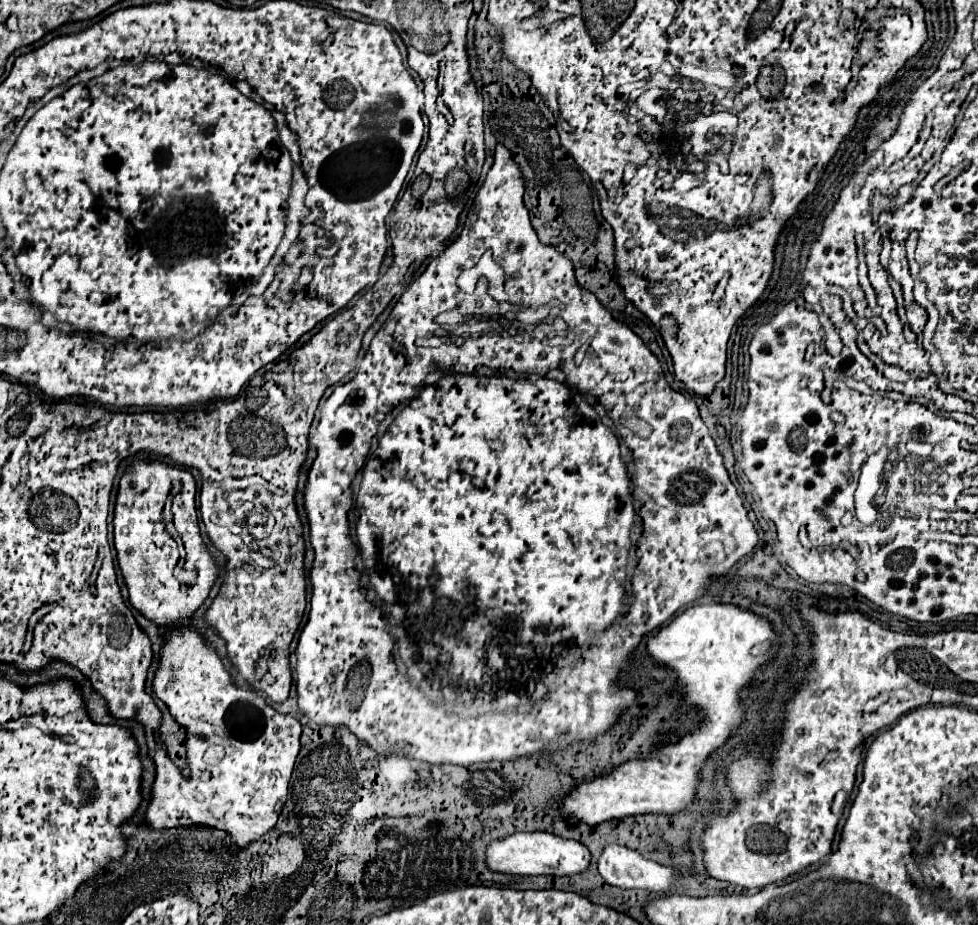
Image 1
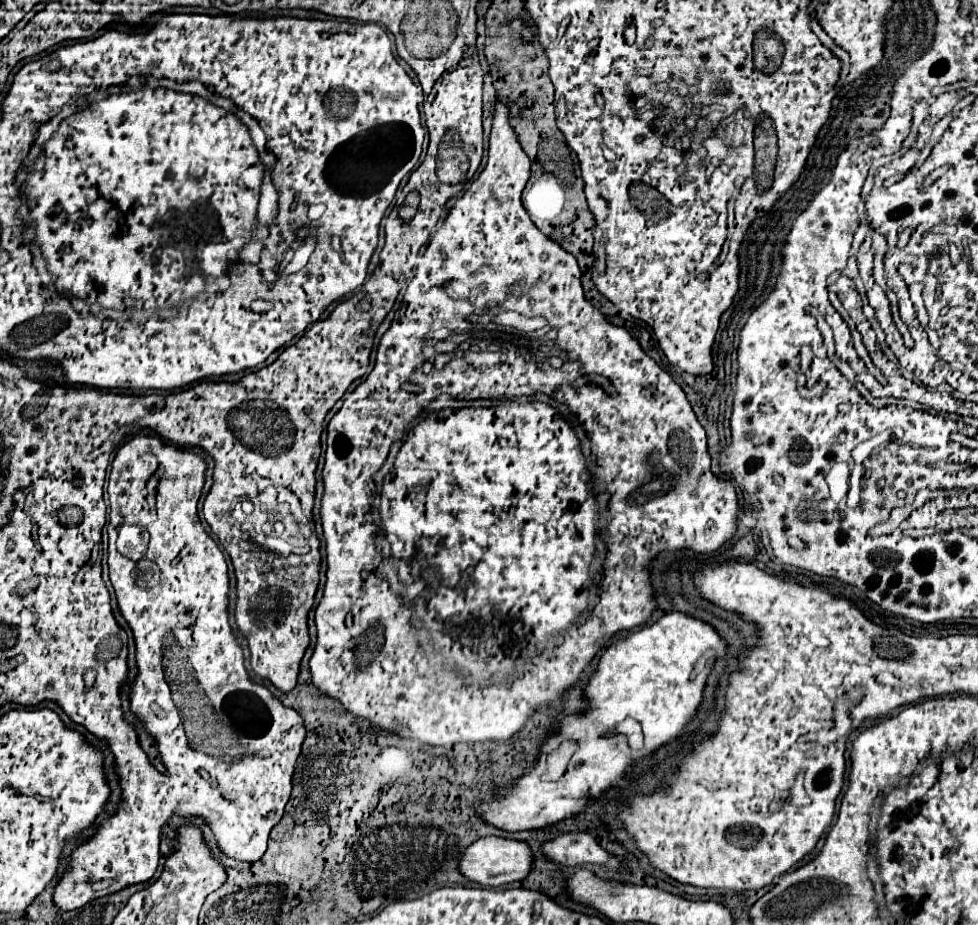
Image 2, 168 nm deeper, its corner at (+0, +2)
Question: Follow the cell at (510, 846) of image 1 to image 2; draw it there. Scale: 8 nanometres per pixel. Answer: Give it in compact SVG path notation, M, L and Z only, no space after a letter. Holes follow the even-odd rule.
M485 836L479 838L465 850L459 870L473 882L479 882L483 886L503 886L511 884L515 880L525 880L533 866L533 850L523 840L503 838L503 836Z

